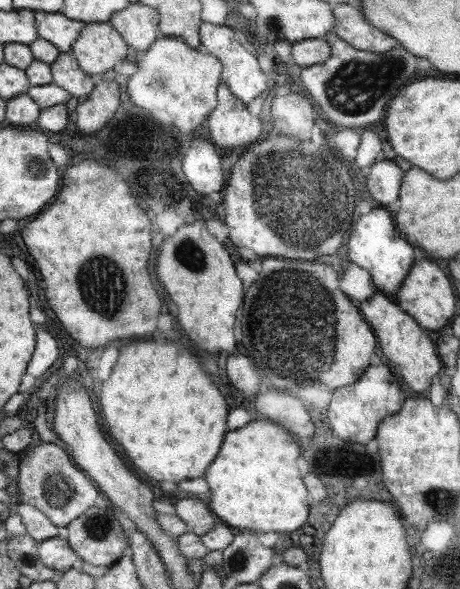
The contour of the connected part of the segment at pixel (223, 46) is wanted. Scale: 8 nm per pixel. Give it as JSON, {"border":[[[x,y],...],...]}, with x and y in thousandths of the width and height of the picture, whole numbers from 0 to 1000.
{"border":[[[441,36],[435,73],[443,87],[472,95],[485,105],[485,143],[491,143],[528,175],[546,175],[554,165],[563,165],[580,151],[580,131],[563,117],[563,104],[541,87],[533,87],[533,80],[524,80],[511,70],[511,56],[507,56],[507,49],[498,49],[498,44]]]}

